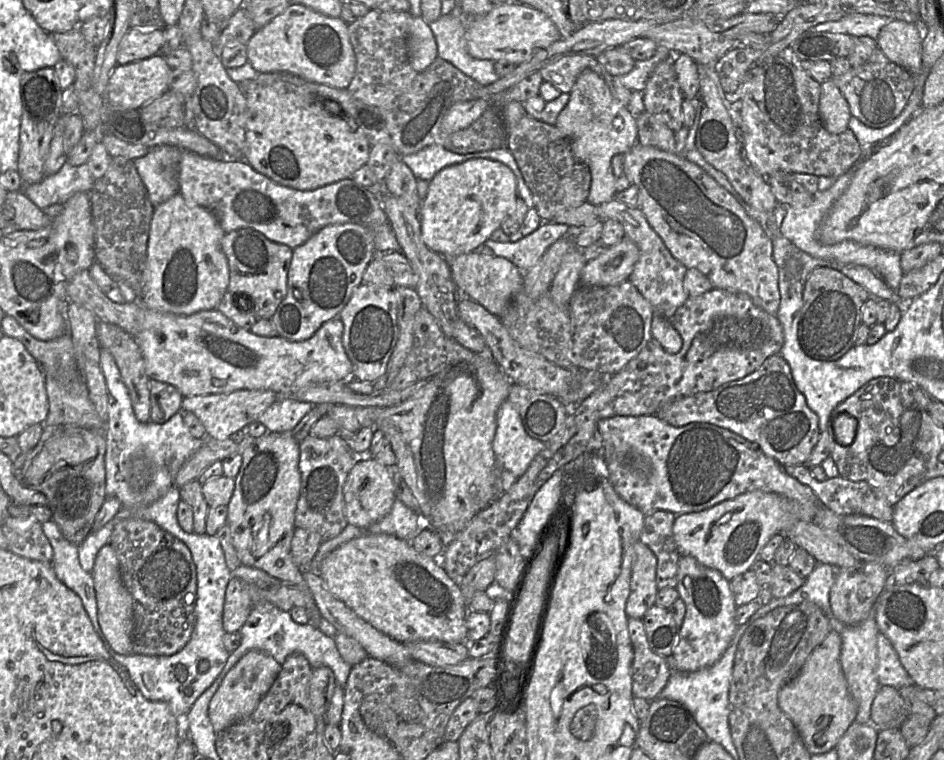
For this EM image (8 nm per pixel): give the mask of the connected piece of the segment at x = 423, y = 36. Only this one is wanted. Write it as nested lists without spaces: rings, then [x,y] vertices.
[[[412,15],[408,38],[408,57],[411,67],[420,73],[438,57],[437,44],[429,24]]]

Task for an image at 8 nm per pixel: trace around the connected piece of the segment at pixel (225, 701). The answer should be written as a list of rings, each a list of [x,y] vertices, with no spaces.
[[[259,650],[247,652],[226,674],[208,706],[209,720],[215,733],[248,718],[267,694],[281,670],[270,655]]]

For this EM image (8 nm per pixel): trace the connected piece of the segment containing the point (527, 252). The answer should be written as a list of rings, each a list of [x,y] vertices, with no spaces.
[[[543,221],[534,232],[517,242],[488,239],[484,245],[492,250],[493,255],[507,259],[524,273],[540,260],[553,243],[571,233],[571,230],[566,224]]]

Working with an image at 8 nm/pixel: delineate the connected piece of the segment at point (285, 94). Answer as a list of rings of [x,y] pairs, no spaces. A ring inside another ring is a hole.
[[[276,82],[268,86],[259,87],[245,93],[246,96],[246,132],[244,160],[257,172],[267,176],[274,182],[301,191],[315,190],[322,186],[351,178],[353,173],[366,165],[370,155],[370,143],[356,122],[343,111],[340,116],[328,113],[322,104],[323,98],[310,94],[305,89],[287,82]]]

